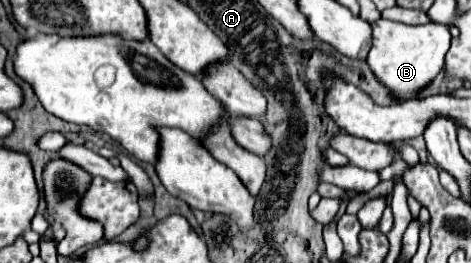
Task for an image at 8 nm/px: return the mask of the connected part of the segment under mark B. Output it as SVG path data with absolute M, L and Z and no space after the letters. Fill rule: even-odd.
M376 19L372 27L372 47L368 53L368 63L374 75L392 91L396 99L412 99L420 93L442 69L446 51L450 49L448 25L404 25L388 19Z

